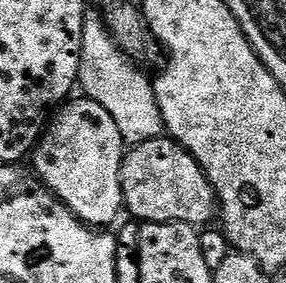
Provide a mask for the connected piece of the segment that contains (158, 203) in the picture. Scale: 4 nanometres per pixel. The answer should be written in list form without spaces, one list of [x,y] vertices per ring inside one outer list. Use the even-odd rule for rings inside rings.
[[[168,137],[143,141],[130,146],[121,161],[121,192],[125,198],[123,207],[130,211],[134,220],[141,223],[191,223],[194,225],[209,225],[218,214],[217,195],[213,186],[207,181],[203,169],[182,147]]]

